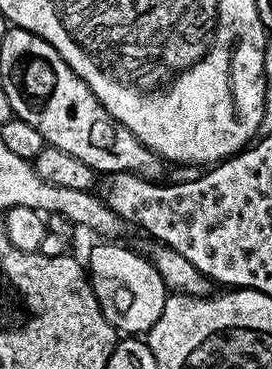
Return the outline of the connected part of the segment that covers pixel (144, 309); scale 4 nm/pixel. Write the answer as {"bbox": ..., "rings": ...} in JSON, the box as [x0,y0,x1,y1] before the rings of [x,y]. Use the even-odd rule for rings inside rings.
{"bbox":[87,252,167,334],"rings":[[[93,252],[87,259],[87,271],[101,313],[121,334],[145,334],[163,314],[167,289],[153,261],[137,252]]]}

